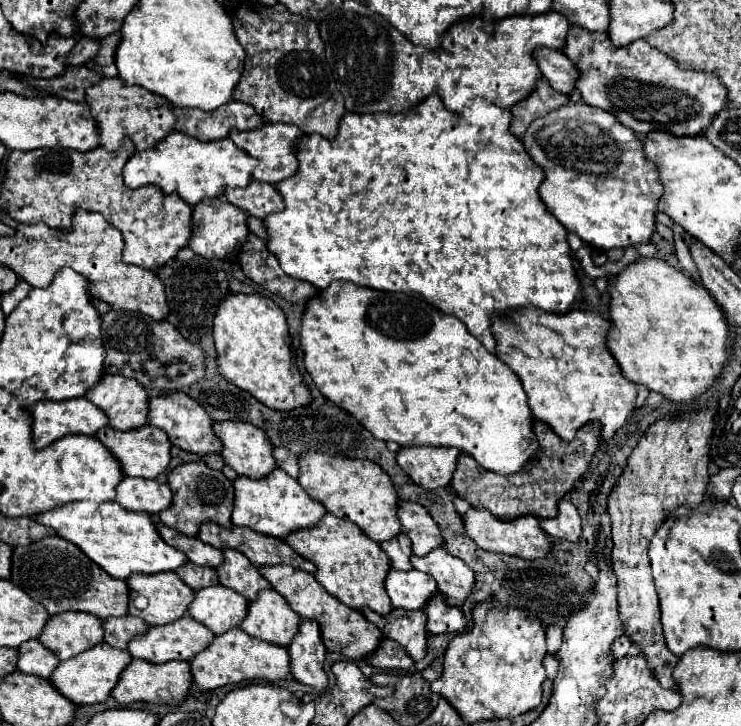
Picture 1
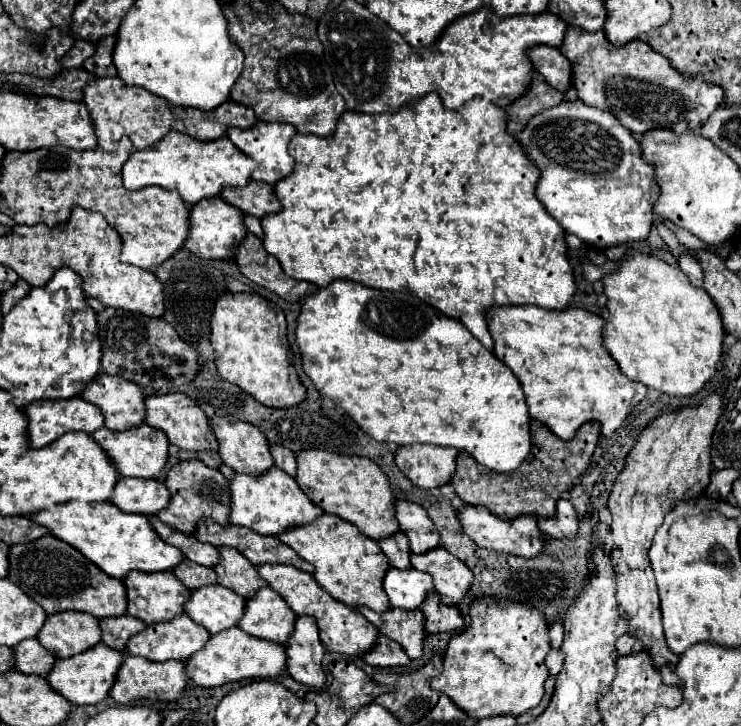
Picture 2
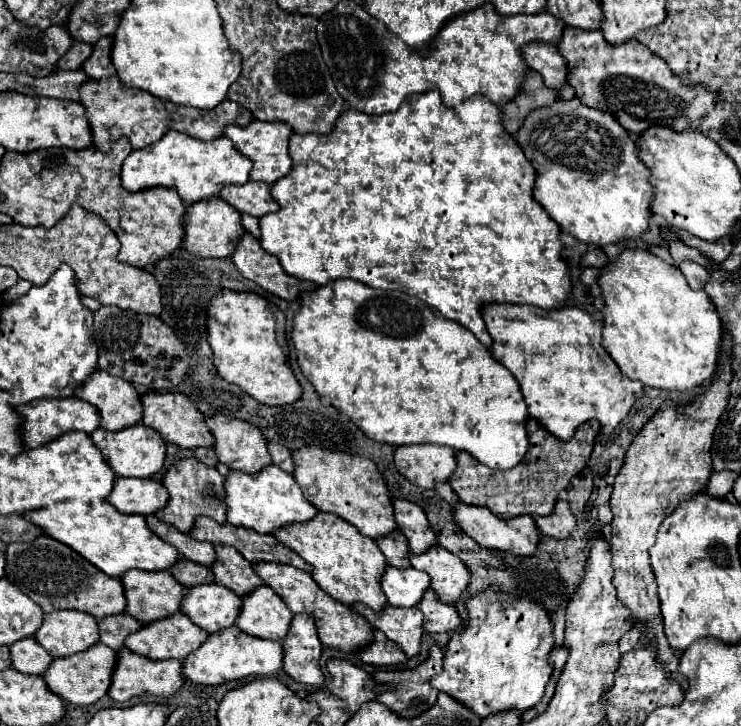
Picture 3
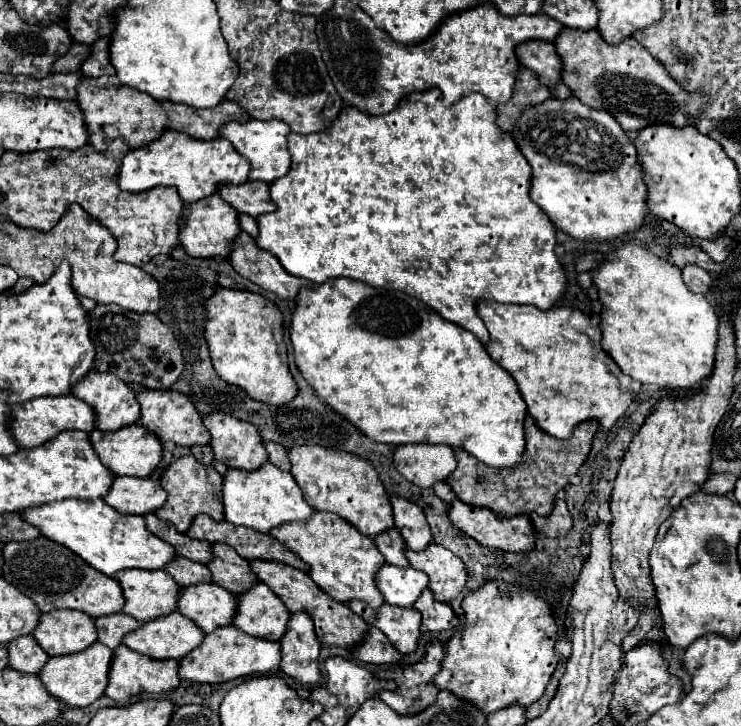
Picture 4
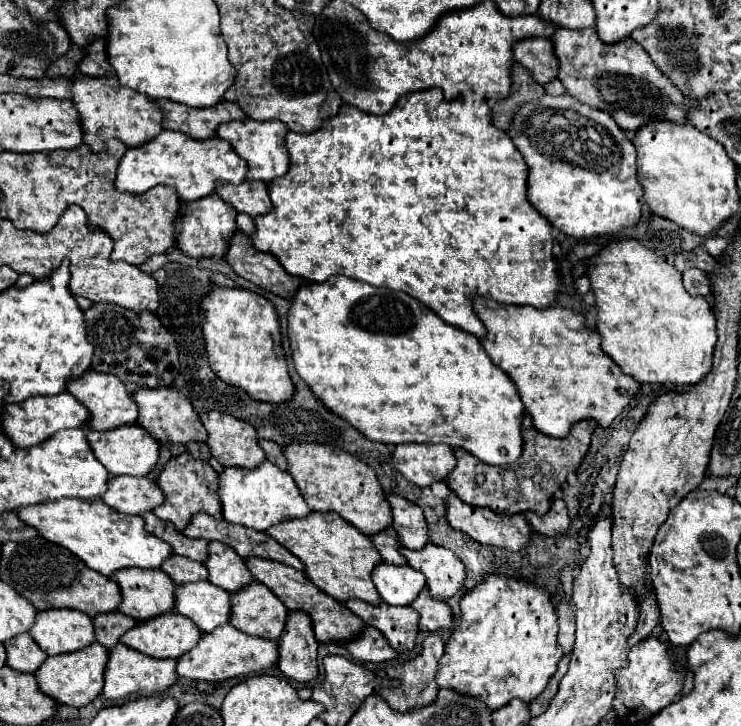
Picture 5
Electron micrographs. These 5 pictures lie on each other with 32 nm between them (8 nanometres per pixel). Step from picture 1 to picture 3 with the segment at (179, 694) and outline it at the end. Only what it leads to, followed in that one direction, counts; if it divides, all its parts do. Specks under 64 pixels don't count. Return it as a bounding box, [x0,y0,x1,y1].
[108,648,184,702]

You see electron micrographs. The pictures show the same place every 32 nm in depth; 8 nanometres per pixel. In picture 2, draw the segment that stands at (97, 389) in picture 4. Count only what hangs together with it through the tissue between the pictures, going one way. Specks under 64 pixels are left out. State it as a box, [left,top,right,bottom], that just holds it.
[82,372,146,430]

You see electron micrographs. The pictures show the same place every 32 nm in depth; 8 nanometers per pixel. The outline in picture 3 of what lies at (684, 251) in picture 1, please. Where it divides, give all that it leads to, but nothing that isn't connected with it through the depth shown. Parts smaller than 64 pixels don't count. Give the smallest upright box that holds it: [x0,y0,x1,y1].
[680,260,708,288]

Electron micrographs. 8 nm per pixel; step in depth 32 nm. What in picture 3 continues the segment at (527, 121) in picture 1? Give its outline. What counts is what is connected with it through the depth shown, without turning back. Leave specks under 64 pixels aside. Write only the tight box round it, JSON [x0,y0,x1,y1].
[502,70,560,134]

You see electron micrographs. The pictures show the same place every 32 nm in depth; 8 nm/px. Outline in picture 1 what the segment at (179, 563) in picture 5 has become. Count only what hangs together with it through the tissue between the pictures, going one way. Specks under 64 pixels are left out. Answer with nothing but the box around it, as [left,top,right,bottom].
[176,562,218,590]

